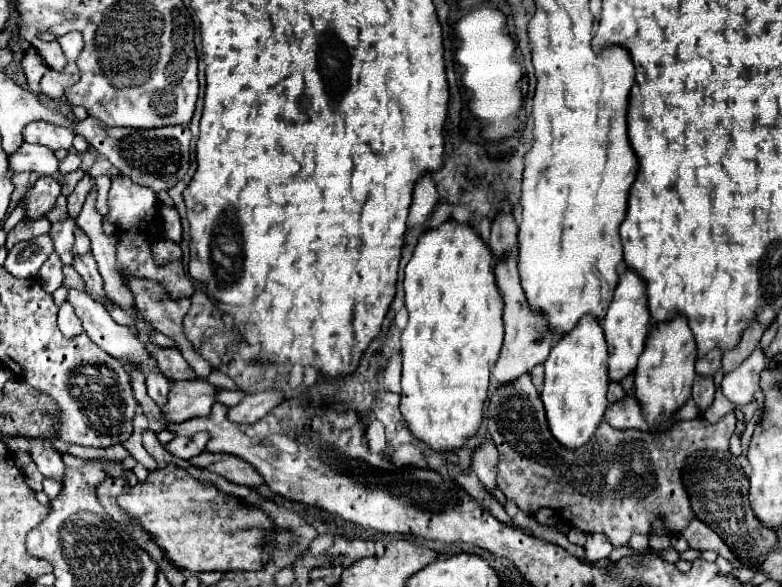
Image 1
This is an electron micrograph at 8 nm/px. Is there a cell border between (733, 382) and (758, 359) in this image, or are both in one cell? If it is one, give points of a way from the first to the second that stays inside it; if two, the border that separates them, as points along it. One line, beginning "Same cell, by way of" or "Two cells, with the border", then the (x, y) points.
Same cell, by way of (744, 370)

